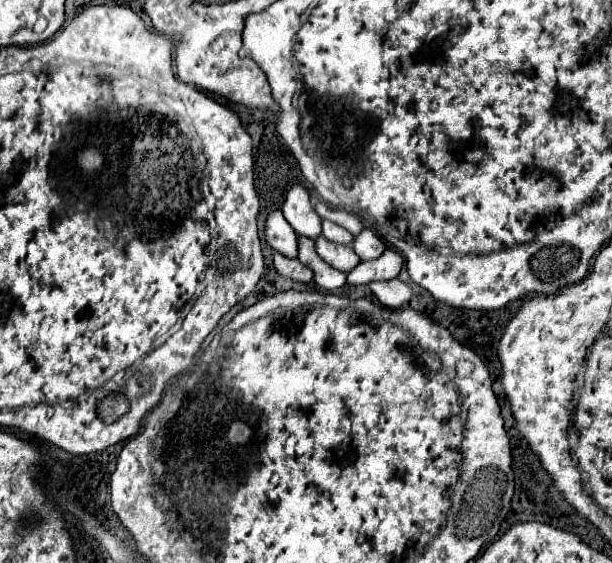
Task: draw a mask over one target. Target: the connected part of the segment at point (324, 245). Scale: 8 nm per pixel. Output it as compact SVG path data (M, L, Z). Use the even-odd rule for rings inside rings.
M319 235L315 239L315 251L319 257L325 259L327 265L331 265L333 269L339 269L343 273L349 273L353 267L359 265L359 257L355 255L355 251L347 245L337 245L337 243L331 243L327 239L323 239L323 235Z

